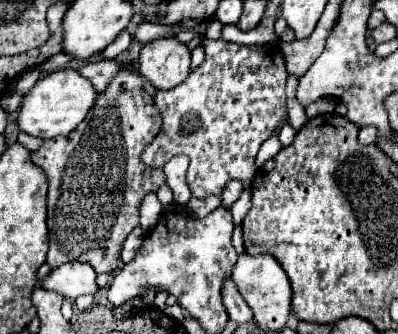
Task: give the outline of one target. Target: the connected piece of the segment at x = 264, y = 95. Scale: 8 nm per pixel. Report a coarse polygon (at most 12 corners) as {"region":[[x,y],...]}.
{"region":[[205,40],[143,152],[195,198],[249,188],[287,114],[279,44]]}

